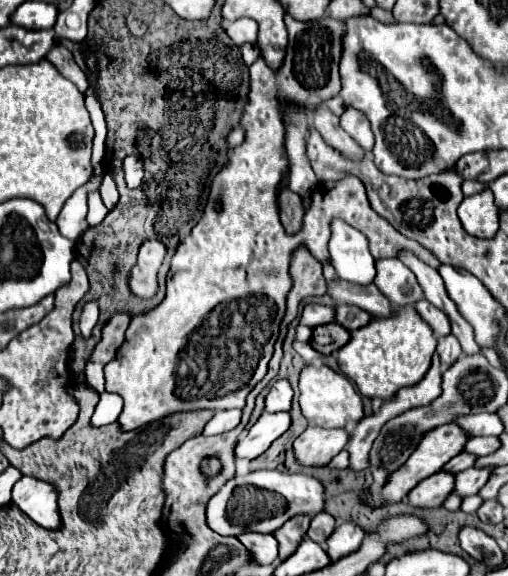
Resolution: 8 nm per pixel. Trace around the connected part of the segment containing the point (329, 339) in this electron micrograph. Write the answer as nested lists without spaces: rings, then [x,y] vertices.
[[[329,323],[329,325],[321,325],[313,329],[313,337],[311,341],[315,345],[327,345],[331,351],[343,347],[349,341],[349,331],[343,329],[337,323]]]

